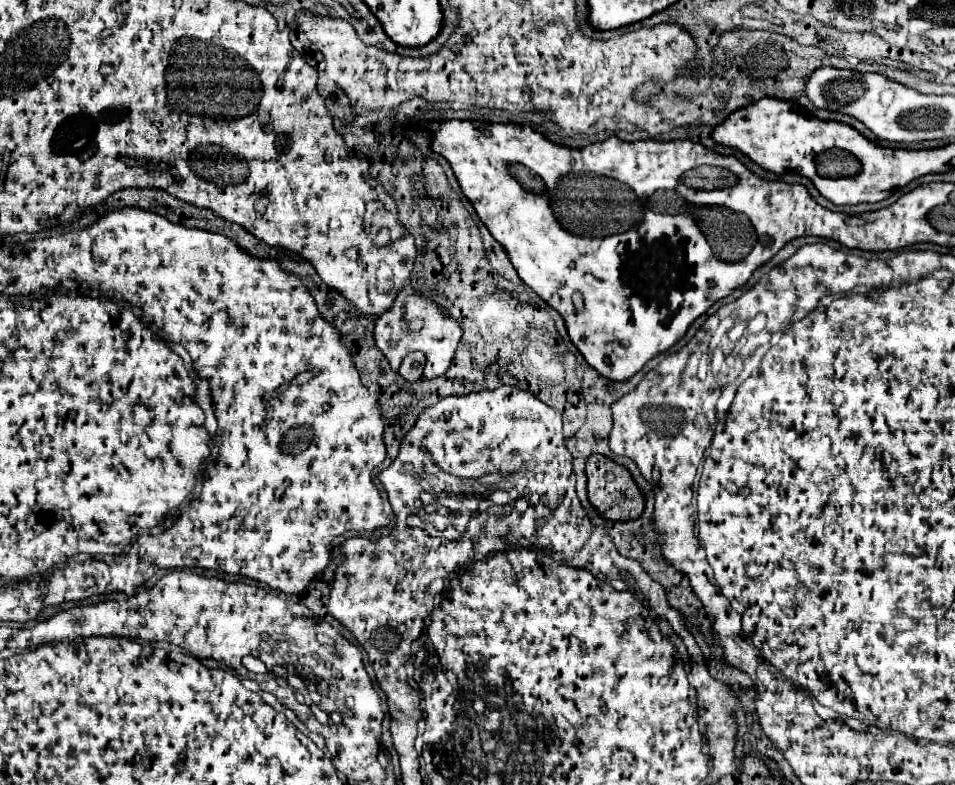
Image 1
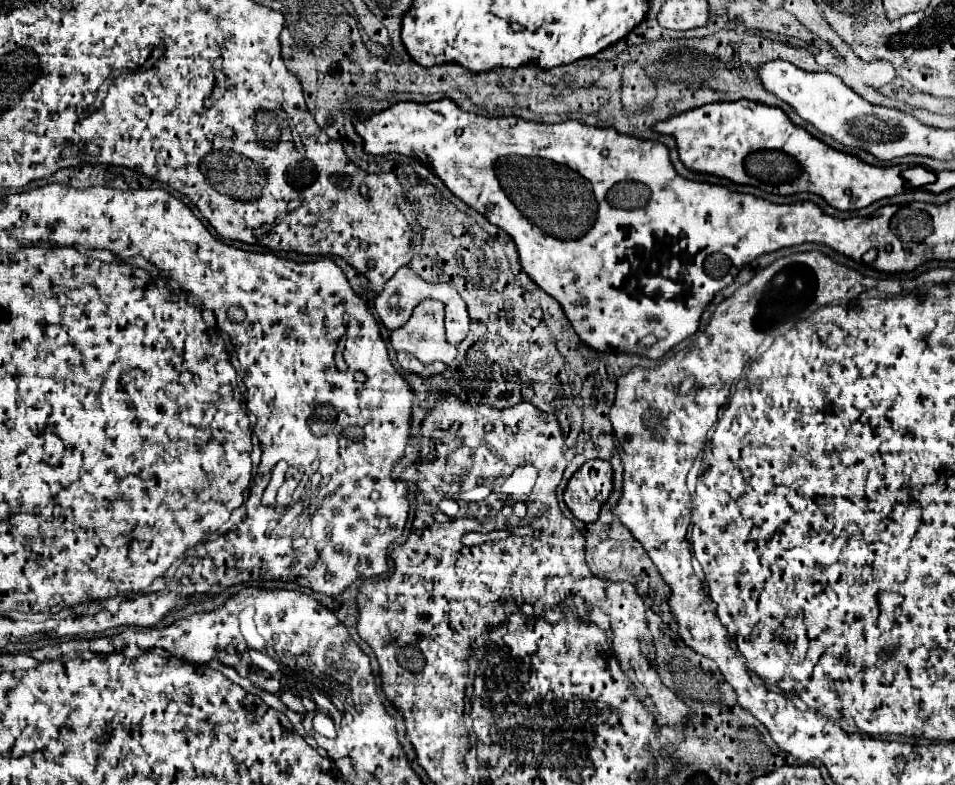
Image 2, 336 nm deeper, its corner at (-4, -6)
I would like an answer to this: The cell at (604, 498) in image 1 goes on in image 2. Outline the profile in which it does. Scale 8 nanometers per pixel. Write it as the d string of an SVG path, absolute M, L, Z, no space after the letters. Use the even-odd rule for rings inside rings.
M587 460L567 482L567 488L563 492L563 500L567 504L567 508L573 512L573 516L581 522L595 522L601 510L601 504L609 498L613 490L613 470L611 464L605 460Z

